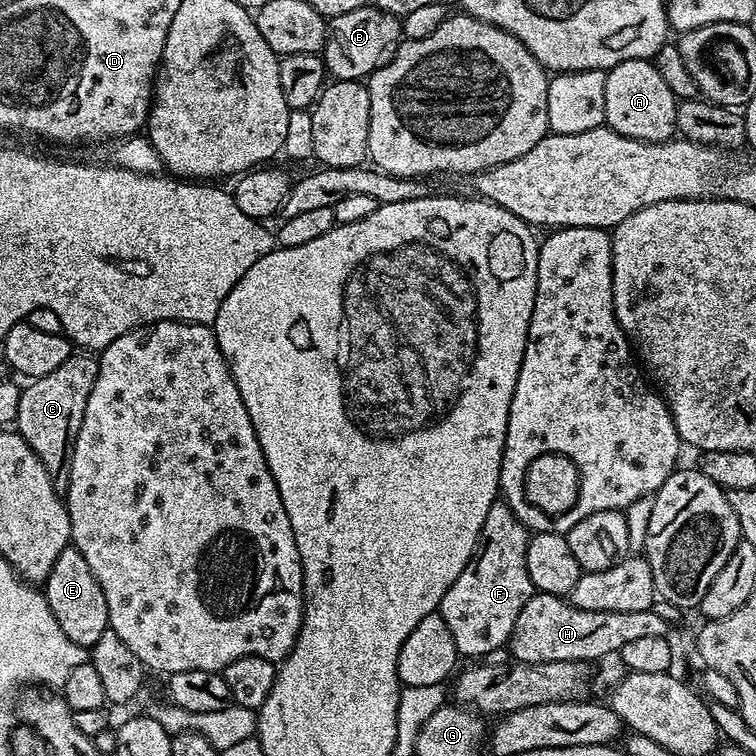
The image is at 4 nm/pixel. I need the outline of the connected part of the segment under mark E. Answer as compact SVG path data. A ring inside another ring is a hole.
M74 546L66 547L62 554L58 554L54 570L50 570L42 591L50 606L50 614L54 614L58 626L62 626L62 634L66 634L66 638L70 638L70 642L74 642L79 648L90 650L94 642L98 642L98 638L109 631L106 594L102 594L98 578L94 578L86 558L82 558L82 554Z

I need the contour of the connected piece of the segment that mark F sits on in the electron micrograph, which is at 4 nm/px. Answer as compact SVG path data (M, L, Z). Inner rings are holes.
M503 502L490 506L486 522L482 522L480 540L476 543L466 570L454 578L454 586L446 590L438 609L440 617L454 634L454 646L461 657L488 658L491 652L503 649L514 630L522 606L534 594L530 570L526 570L526 546L529 529L517 518L514 510Z

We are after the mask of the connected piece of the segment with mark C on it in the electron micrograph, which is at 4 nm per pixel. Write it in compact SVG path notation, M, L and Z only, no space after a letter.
M73 354L50 374L42 374L23 385L18 398L18 414L15 431L38 454L50 482L58 493L67 493L70 482L70 466L74 462L74 442L78 442L78 430L82 430L82 418L86 414L86 402L90 402L90 390L98 382L99 359L92 354Z

